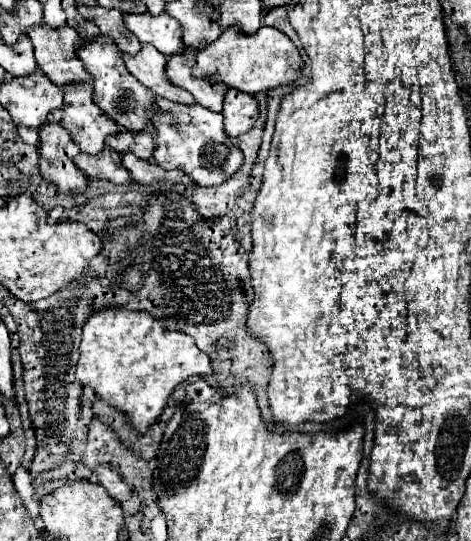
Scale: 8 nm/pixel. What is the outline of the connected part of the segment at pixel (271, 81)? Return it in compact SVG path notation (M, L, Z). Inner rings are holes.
M261 27L255 35L243 35L237 29L225 29L221 37L197 51L197 77L205 77L213 83L225 83L227 87L257 95L261 91L275 89L279 85L291 85L303 73L303 59L291 39L275 27Z

